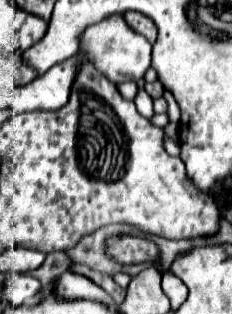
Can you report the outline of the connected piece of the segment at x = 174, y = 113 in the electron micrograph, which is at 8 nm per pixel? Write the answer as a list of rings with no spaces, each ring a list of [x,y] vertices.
[[[164,89],[163,97],[168,103],[167,114],[169,117],[169,122],[179,122],[181,113],[180,113],[179,106],[175,101],[173,95],[171,94],[171,92]]]

